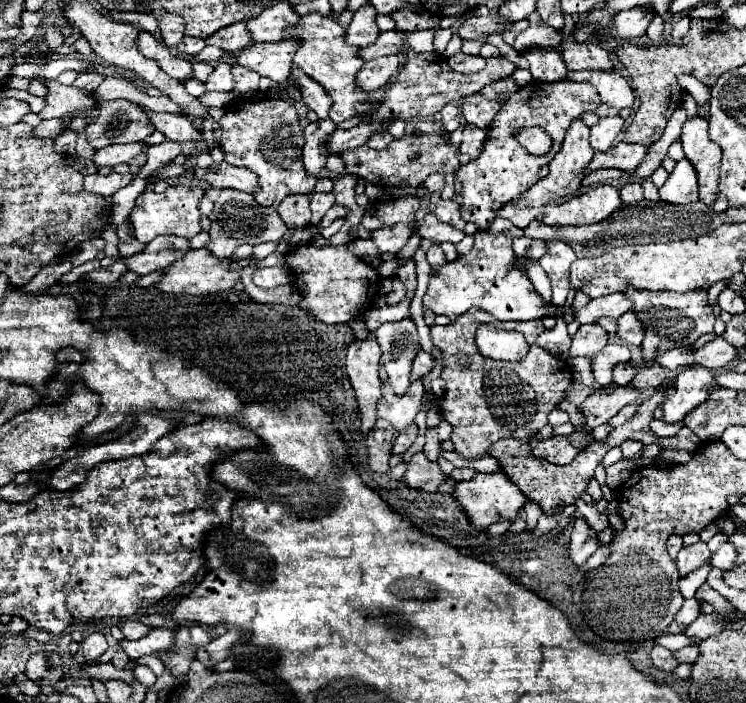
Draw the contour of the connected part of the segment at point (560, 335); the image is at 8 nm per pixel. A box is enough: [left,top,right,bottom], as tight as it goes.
[537,316,571,356]

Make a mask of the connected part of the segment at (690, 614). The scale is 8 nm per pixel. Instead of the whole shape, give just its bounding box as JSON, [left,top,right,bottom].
[669,598,699,634]

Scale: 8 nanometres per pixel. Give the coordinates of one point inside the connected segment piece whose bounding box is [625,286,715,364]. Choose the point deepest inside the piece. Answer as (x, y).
(671, 319)

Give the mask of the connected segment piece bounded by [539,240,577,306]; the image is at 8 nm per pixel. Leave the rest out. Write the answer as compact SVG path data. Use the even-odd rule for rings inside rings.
M561 240L547 242L549 252L539 260L541 268L547 272L553 286L553 304L563 306L569 290L569 266L577 258L575 252Z

